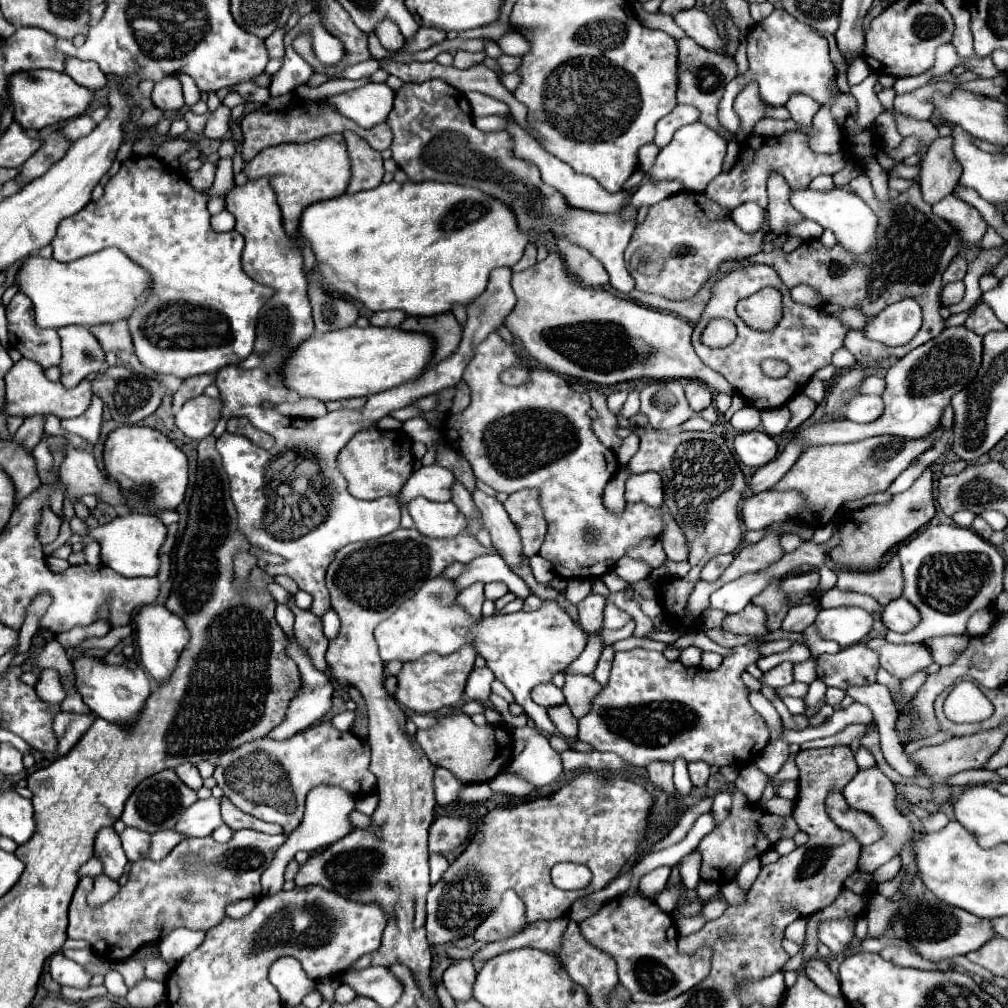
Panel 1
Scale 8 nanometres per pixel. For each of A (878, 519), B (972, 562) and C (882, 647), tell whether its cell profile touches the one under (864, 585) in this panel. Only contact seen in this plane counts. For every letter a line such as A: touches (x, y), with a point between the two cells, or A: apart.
A: touches (857, 570)
B: touches (901, 574)
C: apart

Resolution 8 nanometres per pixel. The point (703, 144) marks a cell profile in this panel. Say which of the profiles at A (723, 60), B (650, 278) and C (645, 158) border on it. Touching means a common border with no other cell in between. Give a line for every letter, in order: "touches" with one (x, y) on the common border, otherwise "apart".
A: touches (708, 126)
B: touches (693, 191)
C: touches (654, 162)

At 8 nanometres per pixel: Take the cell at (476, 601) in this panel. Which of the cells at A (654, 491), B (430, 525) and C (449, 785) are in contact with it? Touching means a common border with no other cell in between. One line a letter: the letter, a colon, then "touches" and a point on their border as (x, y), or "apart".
A: apart
B: apart
C: apart

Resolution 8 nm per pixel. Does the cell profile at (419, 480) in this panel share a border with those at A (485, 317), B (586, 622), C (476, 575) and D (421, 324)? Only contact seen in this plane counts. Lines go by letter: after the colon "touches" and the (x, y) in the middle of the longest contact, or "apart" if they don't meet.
A: touches (400, 514)
B: apart
C: apart
D: apart

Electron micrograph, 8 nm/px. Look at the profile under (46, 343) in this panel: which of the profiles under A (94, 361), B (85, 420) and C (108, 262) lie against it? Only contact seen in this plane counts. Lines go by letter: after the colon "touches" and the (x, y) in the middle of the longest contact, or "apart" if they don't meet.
A: touches (60, 347)
B: apart
C: touches (37, 324)

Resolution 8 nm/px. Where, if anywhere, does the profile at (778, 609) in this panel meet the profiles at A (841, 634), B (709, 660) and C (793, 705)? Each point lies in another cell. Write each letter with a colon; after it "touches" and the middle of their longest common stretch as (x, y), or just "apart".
A: apart
B: apart
C: apart

